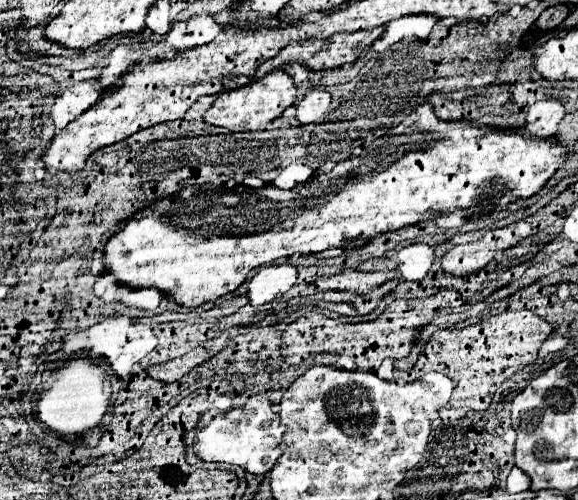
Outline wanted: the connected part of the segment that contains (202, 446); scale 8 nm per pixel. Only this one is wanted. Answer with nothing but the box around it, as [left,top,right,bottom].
[193,398,285,474]

